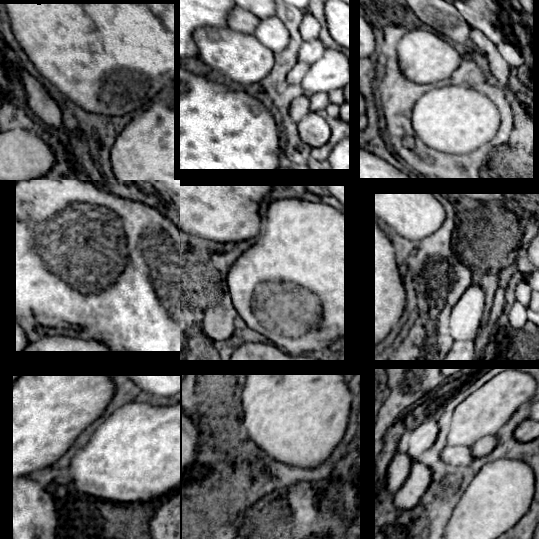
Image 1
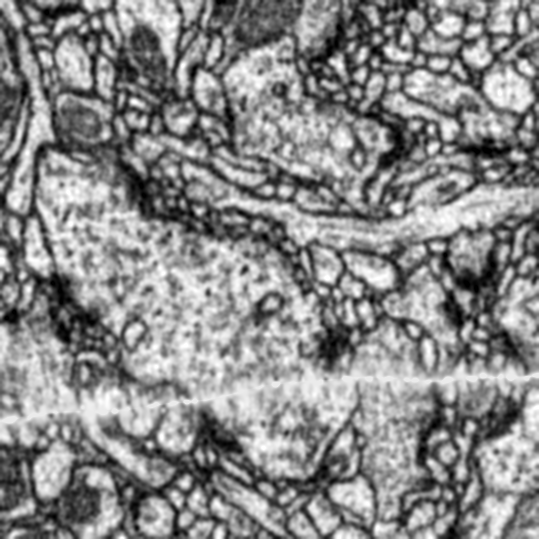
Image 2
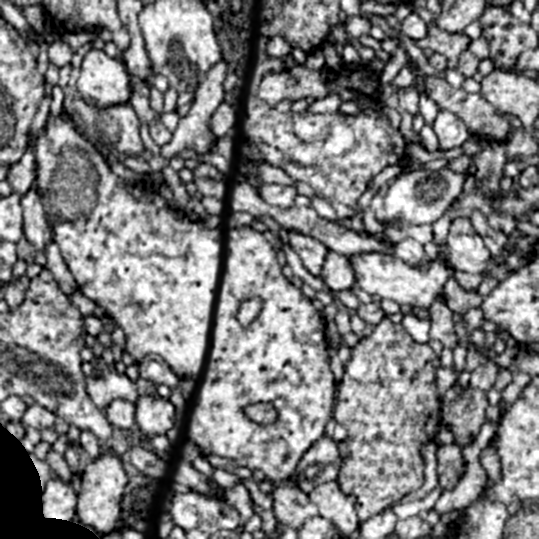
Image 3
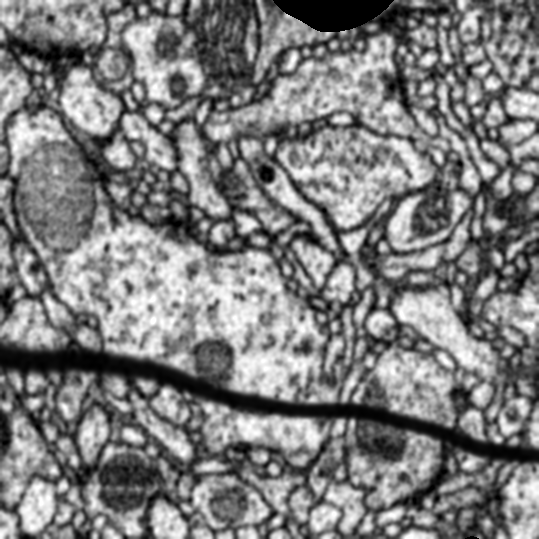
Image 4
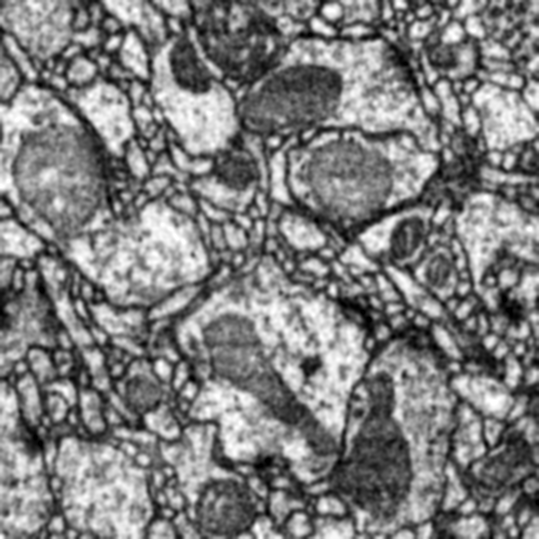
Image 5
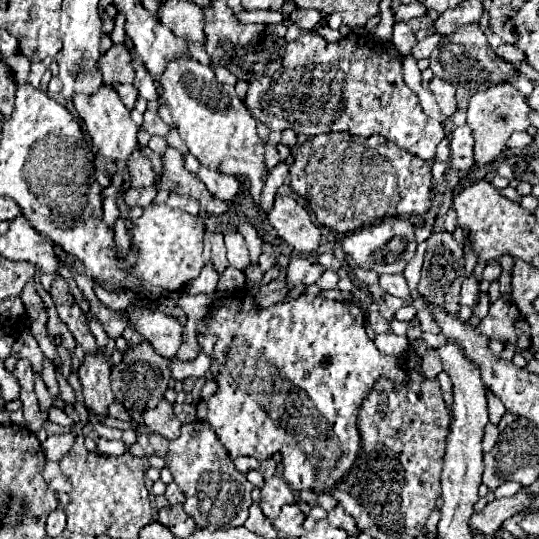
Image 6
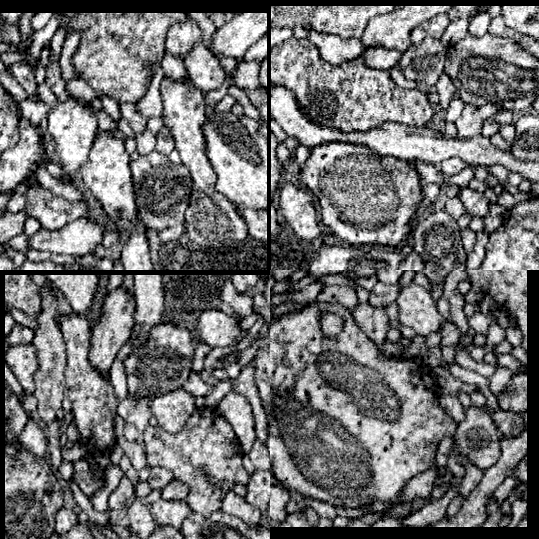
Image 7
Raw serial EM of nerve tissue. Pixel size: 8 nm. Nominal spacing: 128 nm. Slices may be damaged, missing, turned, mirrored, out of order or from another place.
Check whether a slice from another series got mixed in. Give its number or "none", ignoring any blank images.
1

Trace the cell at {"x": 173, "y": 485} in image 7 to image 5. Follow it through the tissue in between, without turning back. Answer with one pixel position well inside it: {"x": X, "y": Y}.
{"x": 176, "y": 500}

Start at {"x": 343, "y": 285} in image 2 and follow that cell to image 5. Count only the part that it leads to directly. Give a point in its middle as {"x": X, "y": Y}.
{"x": 319, "y": 268}

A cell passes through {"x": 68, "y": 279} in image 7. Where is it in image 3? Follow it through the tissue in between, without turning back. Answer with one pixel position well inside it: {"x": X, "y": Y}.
{"x": 5, "y": 217}

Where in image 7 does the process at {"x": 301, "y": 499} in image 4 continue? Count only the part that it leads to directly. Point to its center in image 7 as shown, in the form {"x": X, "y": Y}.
{"x": 264, "y": 487}

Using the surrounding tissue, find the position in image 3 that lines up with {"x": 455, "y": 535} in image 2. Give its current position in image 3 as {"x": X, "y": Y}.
{"x": 441, "y": 534}

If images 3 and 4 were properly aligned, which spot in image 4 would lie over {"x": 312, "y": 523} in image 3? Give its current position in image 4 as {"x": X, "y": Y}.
{"x": 329, "y": 516}

